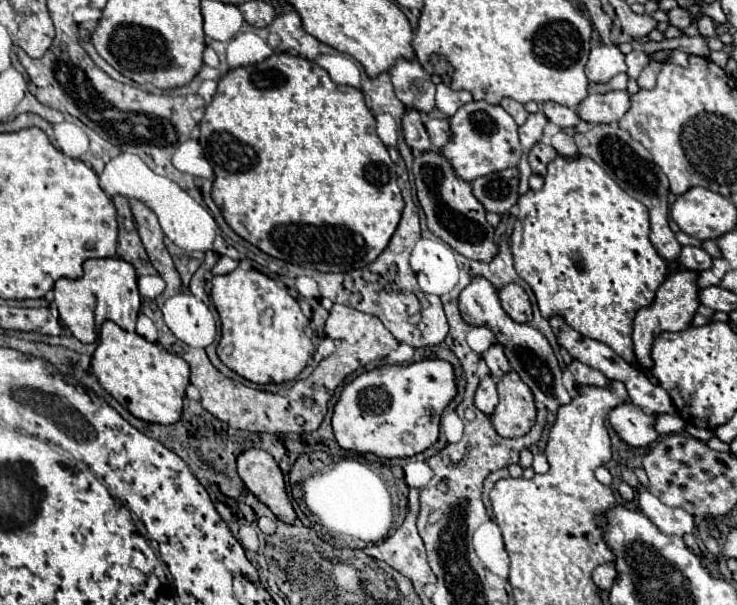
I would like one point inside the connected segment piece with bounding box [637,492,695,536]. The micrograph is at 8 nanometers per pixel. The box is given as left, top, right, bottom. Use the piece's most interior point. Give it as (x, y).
(669, 520)

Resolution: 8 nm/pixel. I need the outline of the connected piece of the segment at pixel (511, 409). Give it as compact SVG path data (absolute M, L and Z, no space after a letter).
M507 372L497 384L499 404L491 414L491 422L499 436L503 438L517 438L525 436L537 416L533 392L517 372Z

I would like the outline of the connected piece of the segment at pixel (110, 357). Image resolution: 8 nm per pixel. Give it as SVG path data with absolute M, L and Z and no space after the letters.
M107 320L99 330L99 346L91 368L101 386L135 418L155 424L175 424L181 418L185 388L189 384L189 364L167 352L159 342L149 342L137 332L127 332Z

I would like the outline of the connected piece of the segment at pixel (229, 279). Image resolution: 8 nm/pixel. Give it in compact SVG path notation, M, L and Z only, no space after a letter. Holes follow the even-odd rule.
M238 267L229 274L213 278L211 298L213 298L219 318L221 318L221 342L217 346L217 354L219 354L221 362L227 368L231 368L235 374L239 374L255 384L279 384L279 382L293 380L307 366L307 362L315 350L313 342L311 342L311 338L313 338L313 330L309 326L311 322L303 316L299 302L289 294L289 290L283 283L256 269L244 270ZM267 308L273 310L273 324L269 328L261 326L261 322L259 322L261 314Z

